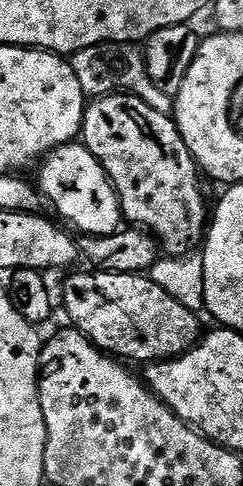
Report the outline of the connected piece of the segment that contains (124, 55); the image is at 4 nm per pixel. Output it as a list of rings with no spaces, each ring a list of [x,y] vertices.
[[[100,44],[87,46],[87,50],[73,53],[71,63],[75,70],[75,78],[79,78],[79,86],[83,86],[86,97],[112,96],[114,92],[124,92],[138,96],[147,106],[169,114],[173,111],[174,101],[165,88],[157,88],[151,78],[147,78],[145,58],[140,47],[131,44]]]

